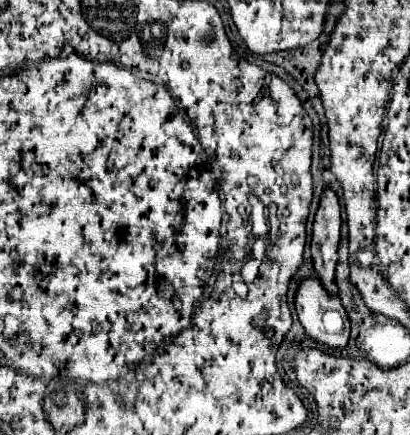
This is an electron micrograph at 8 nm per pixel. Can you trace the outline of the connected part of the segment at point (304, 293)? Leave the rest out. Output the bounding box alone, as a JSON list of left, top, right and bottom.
[294,274,350,348]

